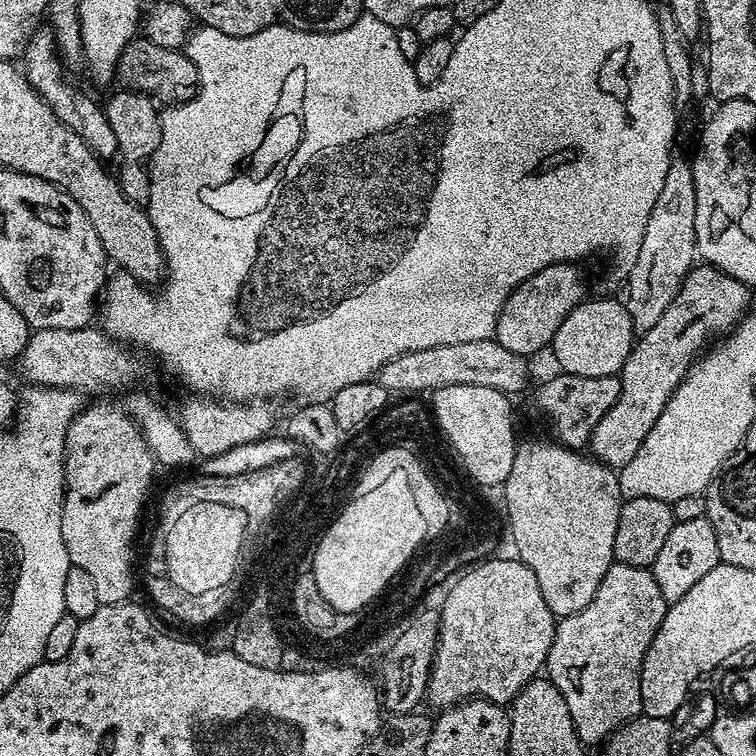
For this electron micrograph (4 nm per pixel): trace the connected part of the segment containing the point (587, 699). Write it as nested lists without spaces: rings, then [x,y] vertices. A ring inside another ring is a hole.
[[[613,562],[606,574],[602,574],[602,582],[598,582],[598,590],[594,590],[590,606],[586,606],[581,612],[563,617],[557,623],[556,633],[548,651],[546,676],[562,694],[562,698],[566,698],[566,706],[570,710],[570,718],[574,722],[574,730],[581,744],[599,745],[617,728],[641,715],[642,662],[646,658],[646,650],[650,650],[650,642],[654,642],[654,634],[658,634],[658,626],[662,626],[662,618],[668,613],[668,606],[662,598],[662,590],[658,590],[658,582],[652,577],[649,569]]]

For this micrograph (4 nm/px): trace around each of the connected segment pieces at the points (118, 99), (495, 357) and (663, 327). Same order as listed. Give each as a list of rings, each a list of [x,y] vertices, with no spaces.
[[[120,90],[120,93],[114,95],[104,106],[105,116],[114,131],[116,156],[121,160],[120,168],[116,170],[117,180],[123,193],[139,204],[148,201],[151,175],[147,162],[161,144],[161,113],[153,103],[155,104],[155,101],[145,94]]]
[[[496,339],[479,340],[478,342],[454,342],[430,346],[426,350],[414,350],[396,356],[386,362],[378,373],[378,382],[389,394],[425,394],[446,386],[490,386],[490,390],[498,390],[505,394],[520,392],[528,384],[529,357],[514,354],[514,350],[506,350]]]
[[[701,263],[693,267],[678,290],[674,302],[633,343],[630,354],[619,372],[620,397],[610,410],[594,426],[590,441],[591,455],[601,464],[613,470],[619,470],[632,463],[634,454],[638,454],[638,446],[650,434],[654,422],[662,414],[666,402],[676,393],[676,387],[684,381],[689,368],[697,359],[704,339],[711,332],[732,324],[744,312],[748,304],[750,289],[748,285],[719,272],[711,264]]]

